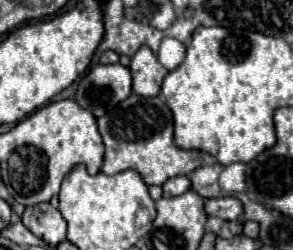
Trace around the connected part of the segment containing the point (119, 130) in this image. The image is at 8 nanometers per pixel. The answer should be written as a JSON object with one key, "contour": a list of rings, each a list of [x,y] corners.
{"contour":[[[132,93],[116,109],[98,119],[106,153],[102,173],[114,175],[126,169],[134,169],[142,175],[146,185],[162,185],[170,177],[190,175],[202,167],[202,151],[186,151],[174,143],[172,111],[160,97],[142,97]]]}

